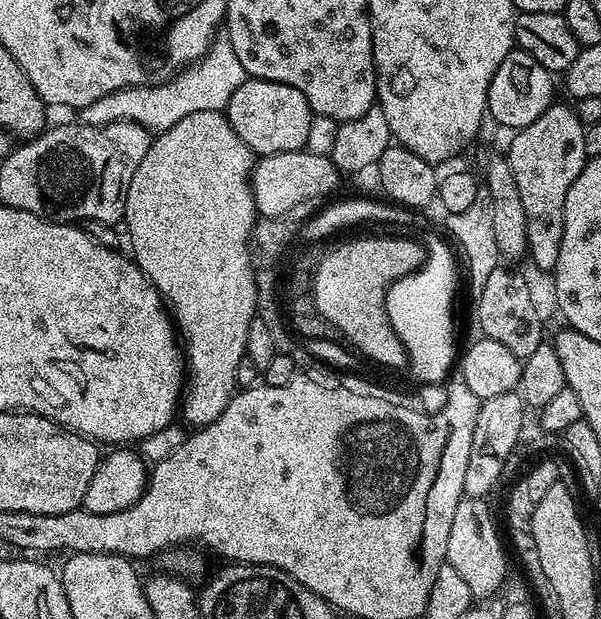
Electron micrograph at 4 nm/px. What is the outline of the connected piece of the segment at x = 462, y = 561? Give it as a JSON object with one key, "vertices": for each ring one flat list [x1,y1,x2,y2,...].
{"vertices":[[464,497,459,500,457,513,453,513,453,529,449,529,449,545,446,562,461,573,461,578,469,584,472,596,491,597,503,583,507,575,507,555,491,516,491,507,483,497]]}

